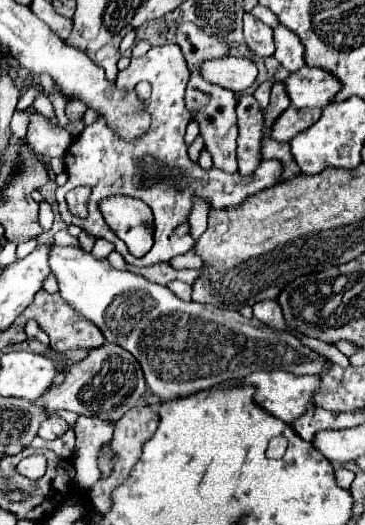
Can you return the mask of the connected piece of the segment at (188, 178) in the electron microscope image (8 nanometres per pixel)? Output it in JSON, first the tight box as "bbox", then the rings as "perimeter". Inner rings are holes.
{"bbox":[56,44,280,266],"perimeter":[[[164,44],[164,46],[154,46],[150,52],[142,58],[132,58],[128,68],[118,72],[116,84],[120,88],[132,88],[140,80],[148,80],[152,84],[152,96],[148,100],[148,110],[152,114],[152,128],[150,132],[136,144],[128,144],[120,140],[108,126],[104,118],[98,118],[92,126],[86,126],[80,136],[72,142],[72,146],[66,152],[66,174],[68,182],[56,190],[56,200],[58,200],[58,210],[62,214],[62,220],[66,224],[76,224],[90,232],[94,236],[94,224],[102,218],[102,212],[98,208],[102,198],[116,196],[116,194],[126,194],[126,196],[136,196],[144,200],[152,212],[154,212],[154,246],[150,252],[142,258],[136,256],[126,256],[126,250],[118,250],[128,264],[134,266],[148,266],[156,264],[162,260],[172,260],[178,254],[186,254],[192,246],[194,240],[190,234],[178,238],[172,234],[172,230],[188,220],[192,200],[190,196],[196,194],[202,200],[210,202],[212,208],[234,208],[240,202],[244,202],[248,196],[254,196],[274,184],[280,182],[280,162],[260,162],[256,172],[250,176],[242,176],[240,172],[228,174],[224,170],[212,168],[208,174],[202,172],[200,166],[192,164],[188,160],[188,146],[184,144],[184,132],[188,122],[192,120],[186,106],[184,106],[184,90],[188,82],[188,68],[186,60],[176,44]],[[76,186],[90,186],[92,196],[88,200],[88,216],[80,218],[74,216],[68,210],[66,204],[66,192],[70,192]]]}

